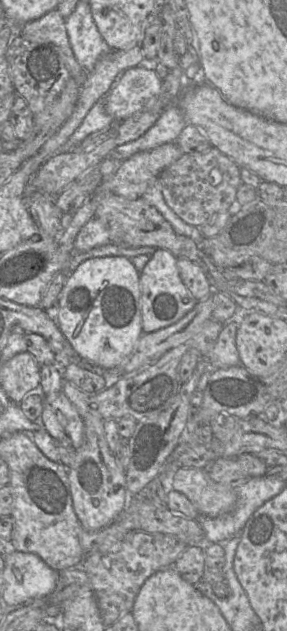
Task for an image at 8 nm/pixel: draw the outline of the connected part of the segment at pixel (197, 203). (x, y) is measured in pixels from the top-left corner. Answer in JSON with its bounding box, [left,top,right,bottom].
[159,146,242,227]

